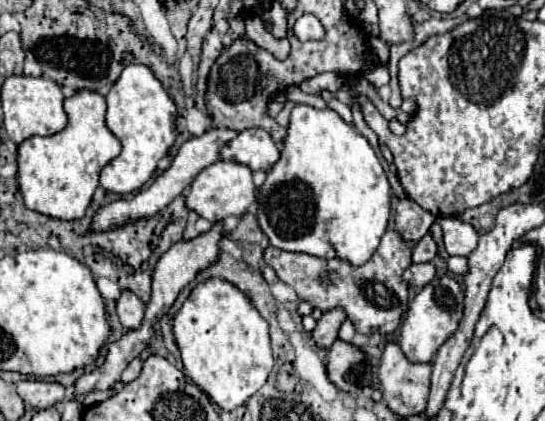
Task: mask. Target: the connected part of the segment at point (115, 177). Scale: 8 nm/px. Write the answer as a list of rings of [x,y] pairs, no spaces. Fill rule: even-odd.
[[[130,64],[122,70],[106,96],[106,126],[120,140],[122,152],[102,168],[100,186],[114,194],[130,194],[140,190],[156,172],[158,162],[168,154],[176,140],[176,106],[160,80],[142,64]]]

